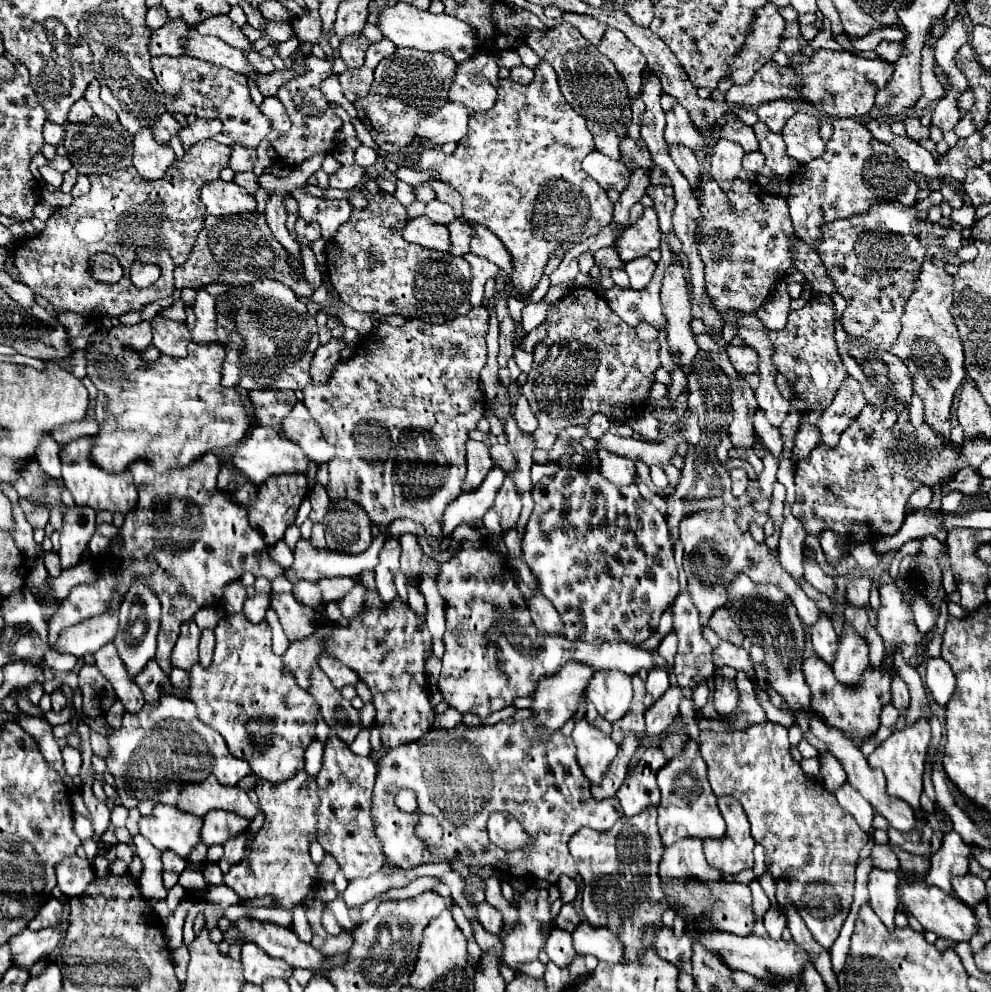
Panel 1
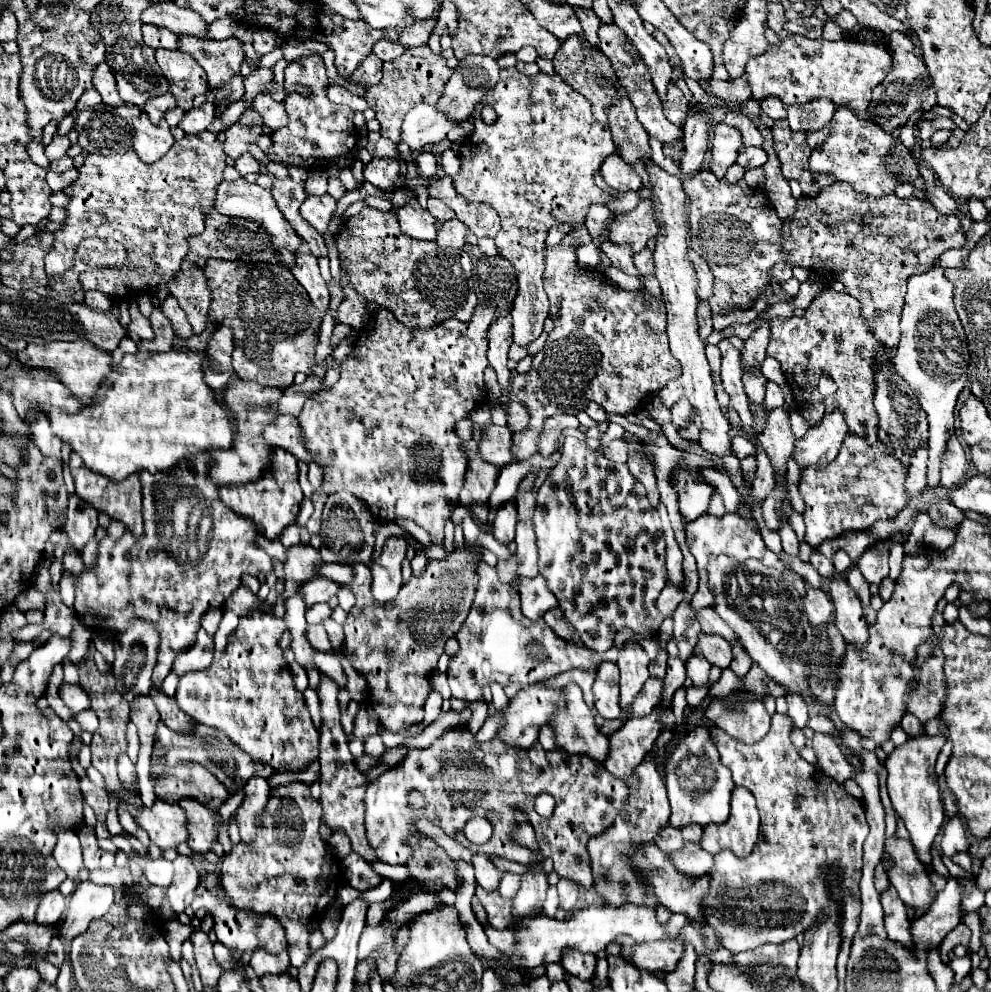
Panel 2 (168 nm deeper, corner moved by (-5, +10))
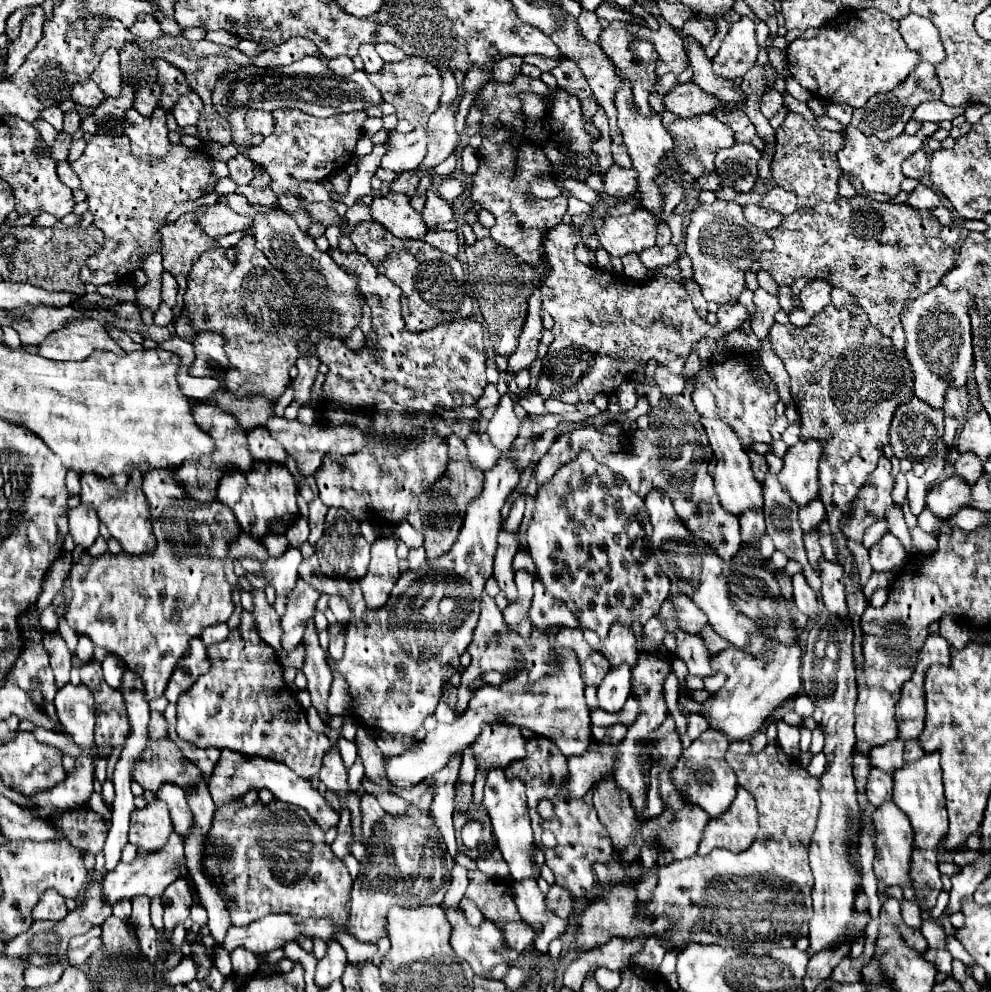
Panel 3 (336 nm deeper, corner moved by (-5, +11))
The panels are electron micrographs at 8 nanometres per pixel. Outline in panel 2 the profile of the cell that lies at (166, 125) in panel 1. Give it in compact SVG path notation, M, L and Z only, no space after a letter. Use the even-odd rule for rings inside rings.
M167 92L167 94L163 94L163 96L155 96L155 98L151 98L151 100L145 104L143 110L145 110L147 116L151 118L151 122L159 124L159 120L165 118L165 112L171 110L171 108L175 108L175 106L177 106L177 104L175 104L173 94Z

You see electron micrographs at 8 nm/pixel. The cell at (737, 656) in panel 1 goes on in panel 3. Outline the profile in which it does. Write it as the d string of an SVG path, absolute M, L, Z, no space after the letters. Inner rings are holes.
M677 631L675 639L677 639L677 649L675 649L673 655L685 661L685 665L687 665L691 675L705 679L705 677L715 673L713 667L711 667L709 651L705 649L701 637L689 635L685 631Z

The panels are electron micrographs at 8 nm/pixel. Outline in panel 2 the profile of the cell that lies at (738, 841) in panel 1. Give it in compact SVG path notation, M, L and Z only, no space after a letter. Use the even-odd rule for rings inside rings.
M735 788L731 794L731 816L723 824L705 826L701 848L709 854L731 850L737 858L751 854L759 836L759 812L755 798L747 788Z

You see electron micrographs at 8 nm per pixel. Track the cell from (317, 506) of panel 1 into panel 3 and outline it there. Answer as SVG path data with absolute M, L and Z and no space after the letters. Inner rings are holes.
M315 499L313 503L309 503L309 525L311 525L311 535L308 537L308 542L317 543L317 539L323 535L323 523L327 514L327 507Z

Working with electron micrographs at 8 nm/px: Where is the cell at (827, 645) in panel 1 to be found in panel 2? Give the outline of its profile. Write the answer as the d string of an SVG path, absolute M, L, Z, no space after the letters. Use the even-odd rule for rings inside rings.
M807 586L807 596L803 598L803 602L805 602L809 622L813 626L827 626L829 622L833 622L835 610L833 610L833 602L831 602L829 594Z

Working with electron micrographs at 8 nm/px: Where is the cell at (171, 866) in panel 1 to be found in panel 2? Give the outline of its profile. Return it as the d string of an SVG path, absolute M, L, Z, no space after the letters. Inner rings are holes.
M179 856L173 864L175 864L175 876L169 886L169 902L171 902L173 910L177 914L181 914L185 910L185 896L195 890L199 874L193 868L191 858L187 858L187 856Z

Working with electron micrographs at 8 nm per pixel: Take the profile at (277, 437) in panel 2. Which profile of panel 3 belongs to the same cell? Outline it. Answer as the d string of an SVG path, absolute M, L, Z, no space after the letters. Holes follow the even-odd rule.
M255 427L247 433L247 449L255 461L261 463L285 463L287 453L285 449L269 437L267 429Z

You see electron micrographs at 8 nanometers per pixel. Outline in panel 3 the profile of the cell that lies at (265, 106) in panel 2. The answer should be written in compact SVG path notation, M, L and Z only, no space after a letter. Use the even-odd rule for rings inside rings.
M249 109L247 111L247 117L245 117L245 125L253 131L253 135L263 135L263 137L267 137L267 135L271 135L273 133L273 117L271 117L271 113L267 113L267 111L255 111L255 109Z

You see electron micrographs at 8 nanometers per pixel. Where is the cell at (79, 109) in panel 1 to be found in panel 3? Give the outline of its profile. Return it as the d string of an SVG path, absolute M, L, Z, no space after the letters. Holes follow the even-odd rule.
M87 79L85 83L77 83L71 91L71 99L77 103L77 105L83 105L83 107L97 107L105 95L103 91L97 87L95 81Z

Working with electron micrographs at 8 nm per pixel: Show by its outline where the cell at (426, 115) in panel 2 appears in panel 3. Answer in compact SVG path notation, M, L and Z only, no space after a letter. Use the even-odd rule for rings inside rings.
M427 127L415 129L411 133L391 133L389 149L381 161L383 169L391 169L395 173L415 171L427 153Z

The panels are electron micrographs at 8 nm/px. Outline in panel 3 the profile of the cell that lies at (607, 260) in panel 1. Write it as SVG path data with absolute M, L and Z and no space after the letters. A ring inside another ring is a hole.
M629 253L627 257L621 257L623 261L623 273L629 279L645 279L647 277L647 267L643 267L643 263L639 261L639 255Z

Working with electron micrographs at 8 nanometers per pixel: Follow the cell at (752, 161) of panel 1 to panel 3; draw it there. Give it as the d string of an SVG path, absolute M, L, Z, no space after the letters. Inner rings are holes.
M733 145L719 149L715 169L721 177L721 187L733 187L739 193L753 189L757 179L757 161L761 153L753 145Z

